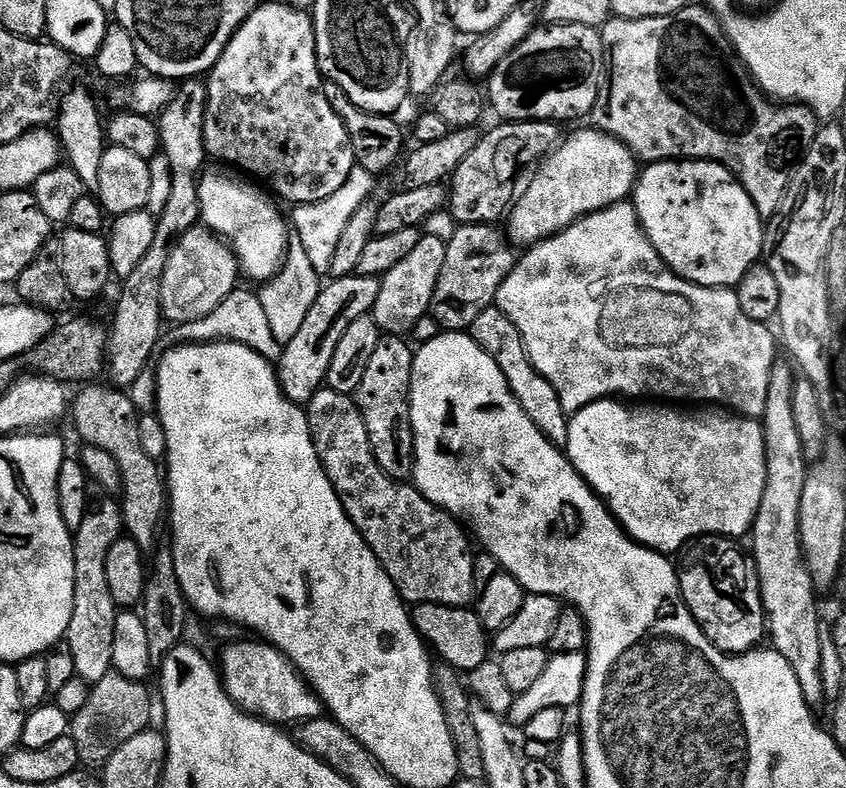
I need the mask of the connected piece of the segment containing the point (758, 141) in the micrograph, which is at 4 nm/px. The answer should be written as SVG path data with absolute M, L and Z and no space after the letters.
M689 6L683 8L677 16L663 16L662 18L642 18L641 20L613 18L604 25L602 35L607 56L606 104L608 100L608 109L604 109L605 105L603 103L596 104L590 117L591 123L600 131L621 140L636 155L637 161L640 162L710 160L713 164L721 164L748 191L761 220L768 222L771 221L771 216L779 217L784 206L784 197L788 195L788 186L794 175L794 169L798 162L803 161L804 156L812 149L812 143L818 131L818 118L812 113L812 110L806 107L805 104L789 103L787 106L781 106L765 96L760 87L750 79L744 63L733 51L732 43L728 40L723 26L720 25L718 18L707 7L695 8L695 6Z

